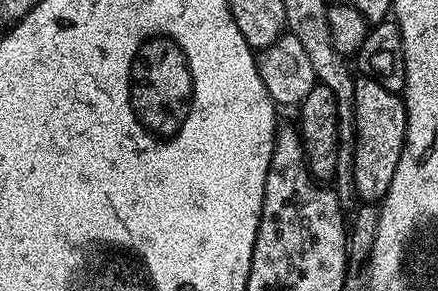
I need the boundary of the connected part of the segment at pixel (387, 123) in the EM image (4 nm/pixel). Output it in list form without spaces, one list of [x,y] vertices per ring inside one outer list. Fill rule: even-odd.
[[[365,76],[354,79],[354,192],[363,203],[378,204],[392,184],[400,152],[406,139],[406,103],[402,94],[393,94]]]

